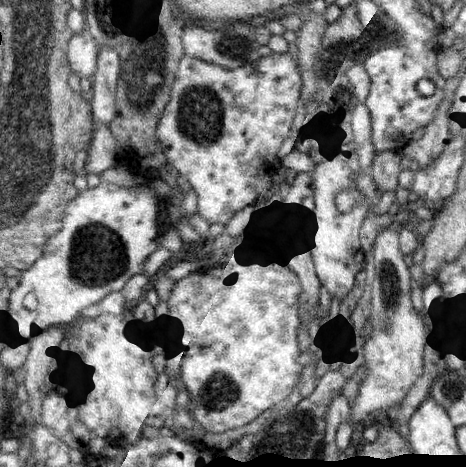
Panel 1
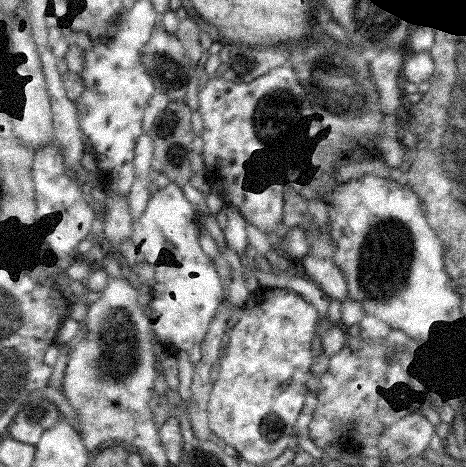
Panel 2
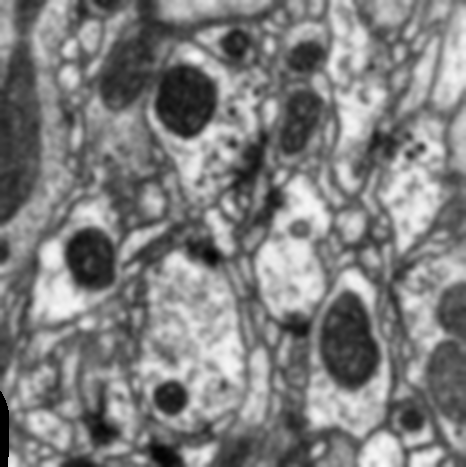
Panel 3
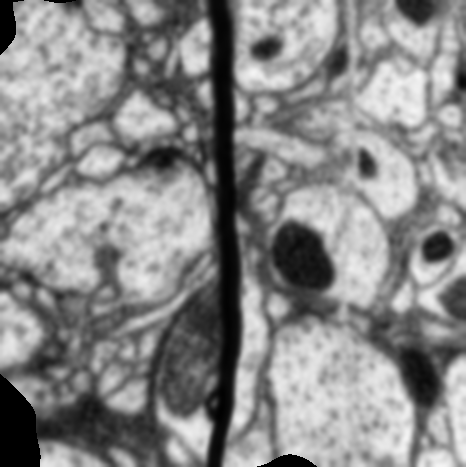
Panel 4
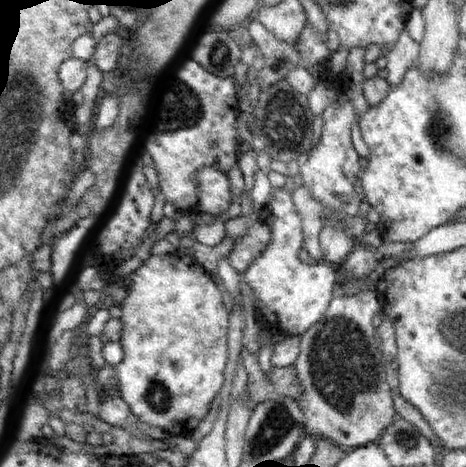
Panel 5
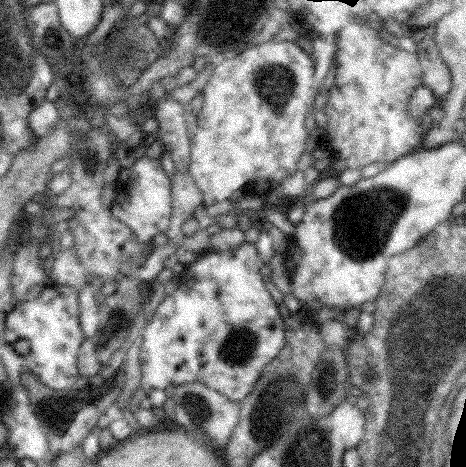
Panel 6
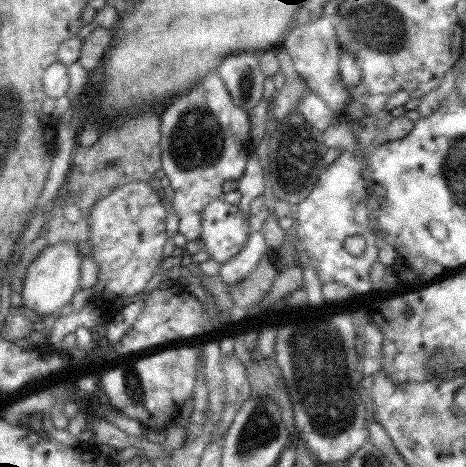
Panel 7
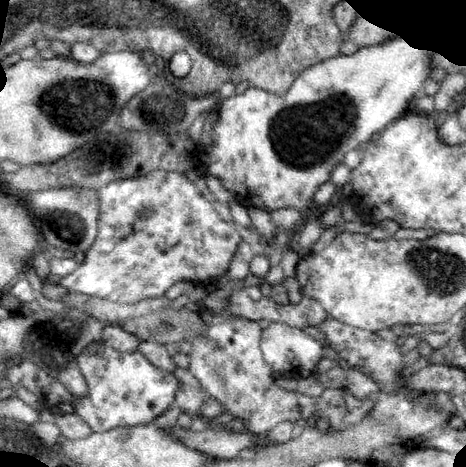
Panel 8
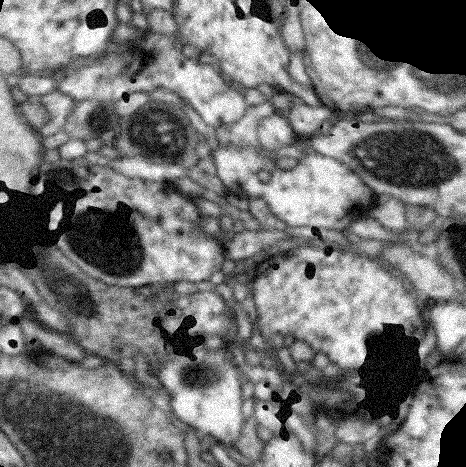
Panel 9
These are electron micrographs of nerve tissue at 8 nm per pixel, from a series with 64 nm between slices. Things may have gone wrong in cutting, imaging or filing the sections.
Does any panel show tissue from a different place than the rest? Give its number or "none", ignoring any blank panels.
4

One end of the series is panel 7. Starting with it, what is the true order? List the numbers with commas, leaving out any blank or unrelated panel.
7, 5, 9, 3, 2, 1, 6, 8

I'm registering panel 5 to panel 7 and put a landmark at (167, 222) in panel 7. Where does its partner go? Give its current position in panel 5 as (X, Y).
(151, 184)

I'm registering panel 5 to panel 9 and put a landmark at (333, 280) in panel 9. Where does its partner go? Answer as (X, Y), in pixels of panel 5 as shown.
(198, 332)

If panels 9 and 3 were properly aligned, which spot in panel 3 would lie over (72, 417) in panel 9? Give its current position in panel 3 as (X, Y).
(12, 160)

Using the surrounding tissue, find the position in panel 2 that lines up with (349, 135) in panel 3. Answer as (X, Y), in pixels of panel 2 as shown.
(124, 148)

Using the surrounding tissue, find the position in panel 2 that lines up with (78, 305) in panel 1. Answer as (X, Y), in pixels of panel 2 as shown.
(399, 328)

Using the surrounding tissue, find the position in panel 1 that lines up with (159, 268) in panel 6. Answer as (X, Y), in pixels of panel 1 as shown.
(304, 178)

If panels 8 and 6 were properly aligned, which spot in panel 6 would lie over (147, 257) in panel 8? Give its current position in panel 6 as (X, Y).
(189, 328)

